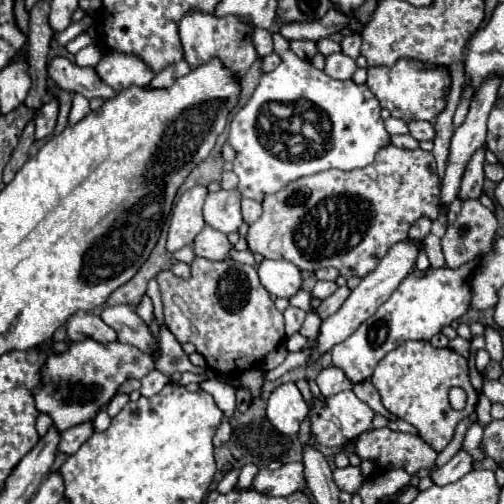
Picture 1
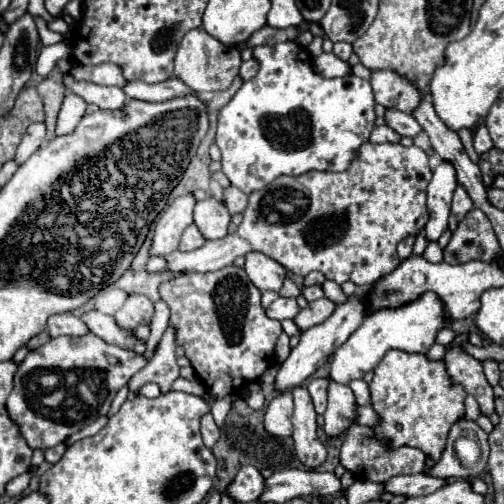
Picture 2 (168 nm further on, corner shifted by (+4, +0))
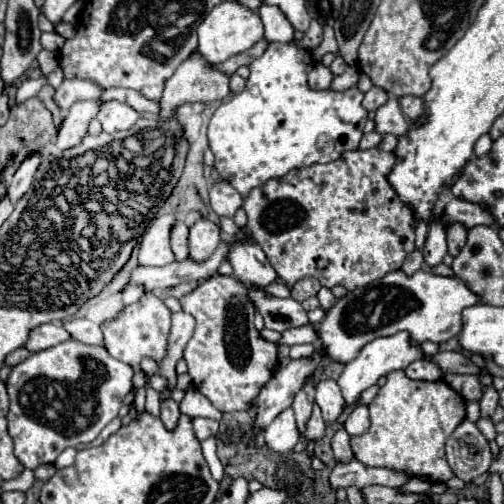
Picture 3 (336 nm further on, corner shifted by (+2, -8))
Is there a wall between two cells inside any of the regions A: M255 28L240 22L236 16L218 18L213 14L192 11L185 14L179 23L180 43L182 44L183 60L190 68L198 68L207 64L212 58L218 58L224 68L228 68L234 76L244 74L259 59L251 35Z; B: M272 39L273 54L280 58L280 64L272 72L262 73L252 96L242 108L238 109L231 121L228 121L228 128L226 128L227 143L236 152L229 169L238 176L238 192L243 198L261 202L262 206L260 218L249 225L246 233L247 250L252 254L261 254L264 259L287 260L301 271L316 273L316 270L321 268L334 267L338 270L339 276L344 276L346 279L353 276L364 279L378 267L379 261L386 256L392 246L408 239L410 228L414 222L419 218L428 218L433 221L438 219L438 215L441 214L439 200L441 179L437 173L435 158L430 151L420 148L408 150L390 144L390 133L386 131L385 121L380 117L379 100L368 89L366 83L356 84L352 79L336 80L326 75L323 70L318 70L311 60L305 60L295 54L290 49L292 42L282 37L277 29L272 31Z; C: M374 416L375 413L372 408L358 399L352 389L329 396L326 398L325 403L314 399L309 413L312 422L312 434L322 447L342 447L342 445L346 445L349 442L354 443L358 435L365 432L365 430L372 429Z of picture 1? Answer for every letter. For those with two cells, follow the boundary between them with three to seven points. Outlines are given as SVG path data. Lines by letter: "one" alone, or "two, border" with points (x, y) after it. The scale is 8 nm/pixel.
A: one
B: two, border (389, 144), (363, 167), (347, 171), (330, 168), (304, 175), (267, 194), (261, 201)
C: one

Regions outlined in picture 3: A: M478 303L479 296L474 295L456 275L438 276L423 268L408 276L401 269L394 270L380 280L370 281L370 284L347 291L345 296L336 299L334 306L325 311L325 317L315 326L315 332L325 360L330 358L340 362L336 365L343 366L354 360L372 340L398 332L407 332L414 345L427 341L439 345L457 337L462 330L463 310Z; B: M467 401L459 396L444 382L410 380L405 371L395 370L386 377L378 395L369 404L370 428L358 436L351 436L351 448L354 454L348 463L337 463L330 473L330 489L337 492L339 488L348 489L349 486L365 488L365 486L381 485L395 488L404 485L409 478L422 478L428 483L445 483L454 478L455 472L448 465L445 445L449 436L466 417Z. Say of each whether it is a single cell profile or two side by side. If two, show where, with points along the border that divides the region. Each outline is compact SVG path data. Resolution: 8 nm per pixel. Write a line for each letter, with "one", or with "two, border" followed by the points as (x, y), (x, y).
A: one
B: two, border (354, 457), (366, 465), (383, 466), (403, 471), (409, 477)

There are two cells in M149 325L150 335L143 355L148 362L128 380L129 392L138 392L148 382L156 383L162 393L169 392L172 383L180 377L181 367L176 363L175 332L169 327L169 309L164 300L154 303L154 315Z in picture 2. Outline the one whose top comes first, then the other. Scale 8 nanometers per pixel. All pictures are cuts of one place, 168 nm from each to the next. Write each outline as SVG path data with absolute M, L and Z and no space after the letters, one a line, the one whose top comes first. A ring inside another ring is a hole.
M160 299L154 303L154 315L150 321L150 335L146 343L146 352L144 352L144 357L146 360L150 361L153 356L153 352L157 349L157 344L161 340L164 332L169 327L169 309L164 300Z
M168 327L157 349L153 352L151 360L145 364L142 370L138 371L130 380L127 387L129 392L138 392L144 384L156 383L162 393L169 392L172 383L180 377L180 366L176 363L177 356L175 354L176 340L173 328Z

